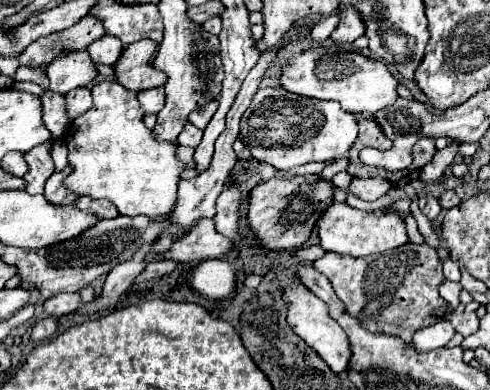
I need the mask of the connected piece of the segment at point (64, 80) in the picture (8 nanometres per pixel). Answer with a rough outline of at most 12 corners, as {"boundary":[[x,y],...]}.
{"boundary":[[87,51],[57,57],[47,71],[49,91],[93,87],[97,67]]}

